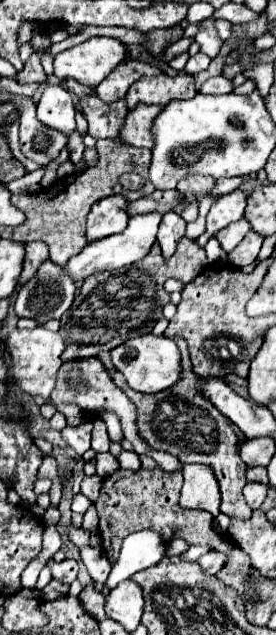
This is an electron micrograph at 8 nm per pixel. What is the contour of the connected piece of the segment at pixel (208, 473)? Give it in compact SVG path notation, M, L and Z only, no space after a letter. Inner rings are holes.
M184 465L184 487L180 495L182 509L202 509L210 515L220 513L220 489L210 467L206 465Z

